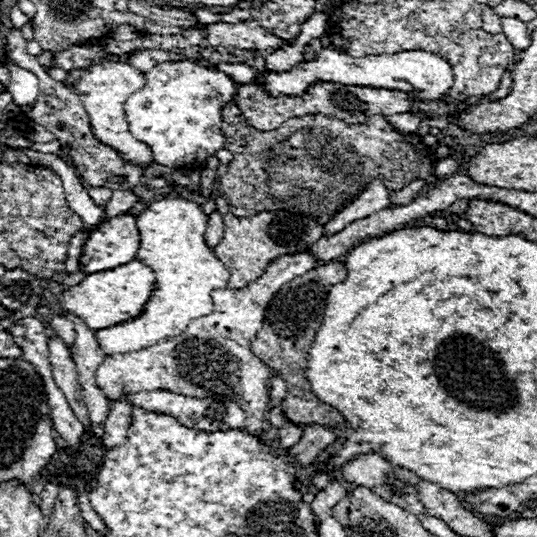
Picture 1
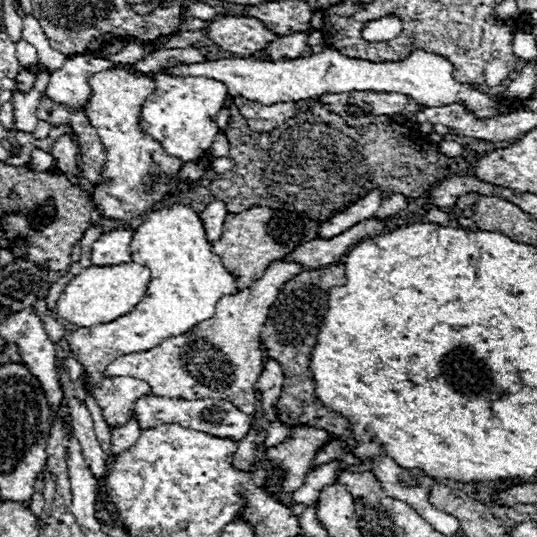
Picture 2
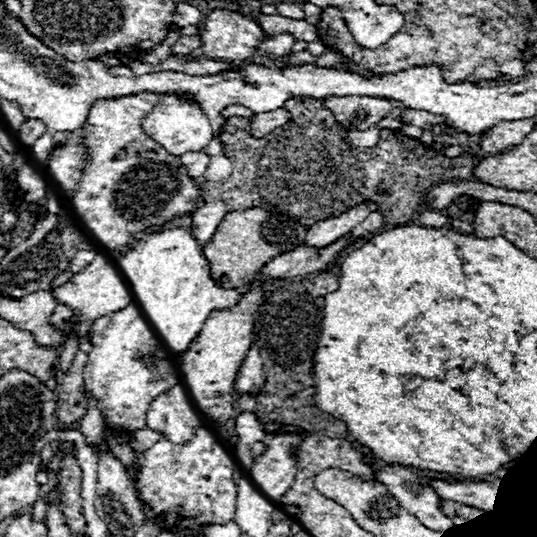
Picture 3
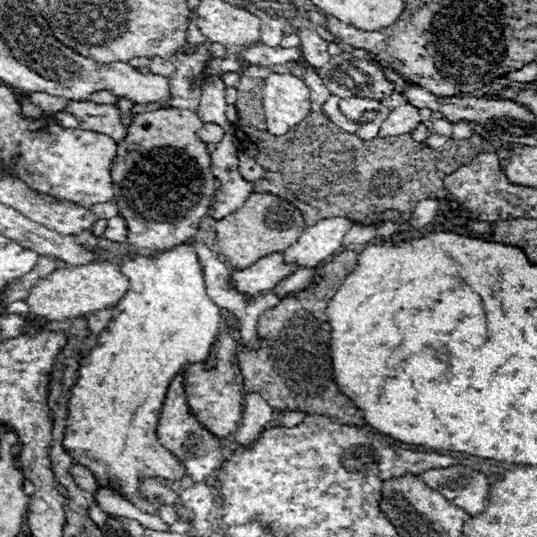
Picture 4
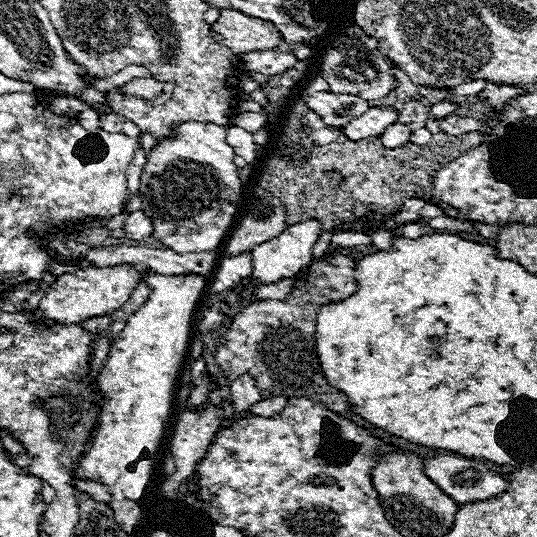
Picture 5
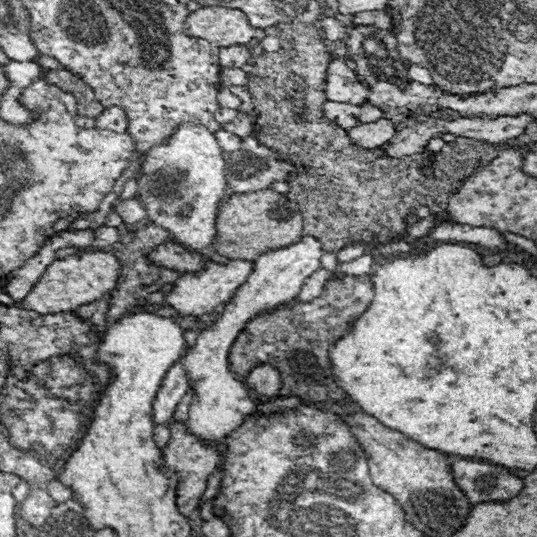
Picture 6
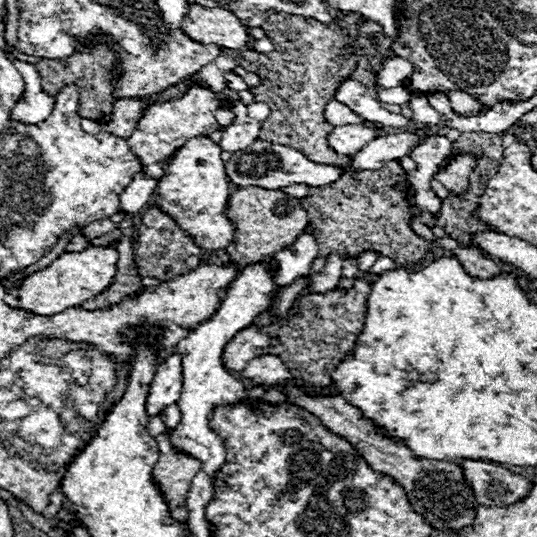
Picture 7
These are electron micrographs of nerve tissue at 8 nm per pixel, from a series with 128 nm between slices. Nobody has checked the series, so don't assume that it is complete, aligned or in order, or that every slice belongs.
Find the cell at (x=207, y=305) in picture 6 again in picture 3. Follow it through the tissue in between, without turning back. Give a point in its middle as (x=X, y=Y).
(x=303, y=262)

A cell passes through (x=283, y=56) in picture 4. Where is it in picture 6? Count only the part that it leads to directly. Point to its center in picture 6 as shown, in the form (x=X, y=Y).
(x=236, y=56)

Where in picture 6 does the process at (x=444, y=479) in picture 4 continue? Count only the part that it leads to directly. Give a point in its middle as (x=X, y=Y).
(x=481, y=483)

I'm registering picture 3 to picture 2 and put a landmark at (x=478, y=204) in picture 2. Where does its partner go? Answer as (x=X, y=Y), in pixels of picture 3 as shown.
(x=472, y=208)

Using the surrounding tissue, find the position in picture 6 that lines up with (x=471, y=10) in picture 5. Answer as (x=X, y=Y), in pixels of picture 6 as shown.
(x=487, y=16)

